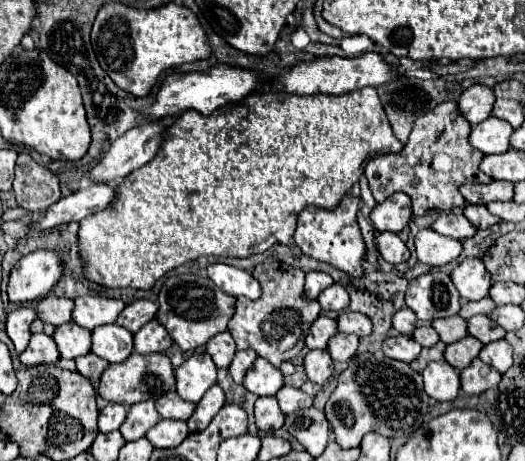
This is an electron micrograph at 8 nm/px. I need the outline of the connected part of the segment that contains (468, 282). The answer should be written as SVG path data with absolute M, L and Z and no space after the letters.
M467 257L463 259L453 271L451 271L451 281L457 287L459 295L465 301L479 301L487 295L491 287L491 277L483 265L481 259L477 257Z

